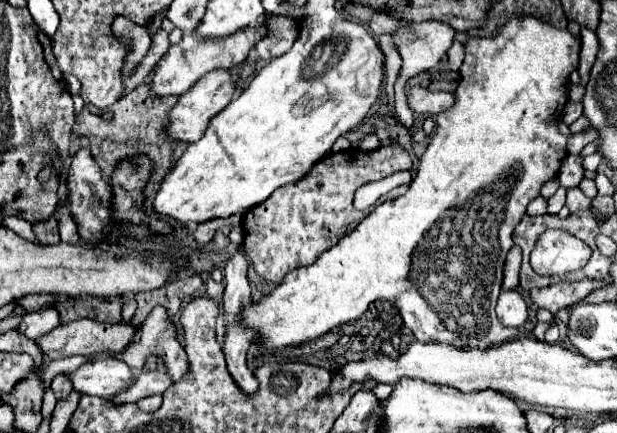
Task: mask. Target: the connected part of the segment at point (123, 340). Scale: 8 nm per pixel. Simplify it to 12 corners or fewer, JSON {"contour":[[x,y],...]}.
{"contour":[[75,320],[35,344],[47,360],[123,352],[129,324]]}

